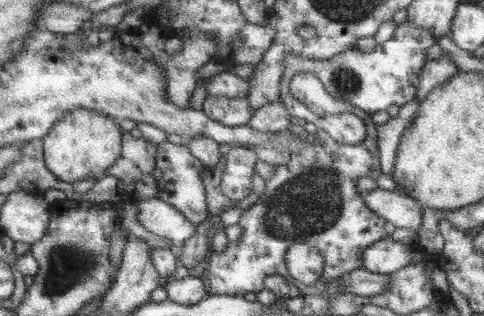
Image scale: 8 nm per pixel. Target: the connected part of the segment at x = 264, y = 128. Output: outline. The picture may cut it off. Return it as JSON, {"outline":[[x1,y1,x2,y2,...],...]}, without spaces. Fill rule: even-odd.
{"outline":[[276,100,256,109,248,125,257,132,282,133,288,130,290,117,284,102]]}

